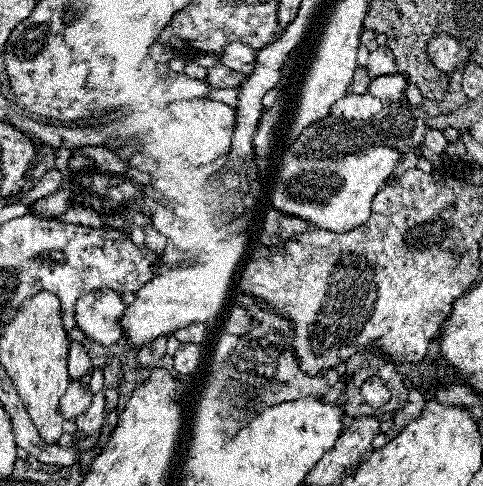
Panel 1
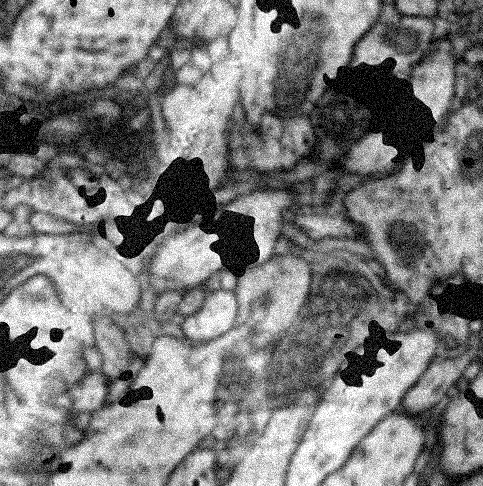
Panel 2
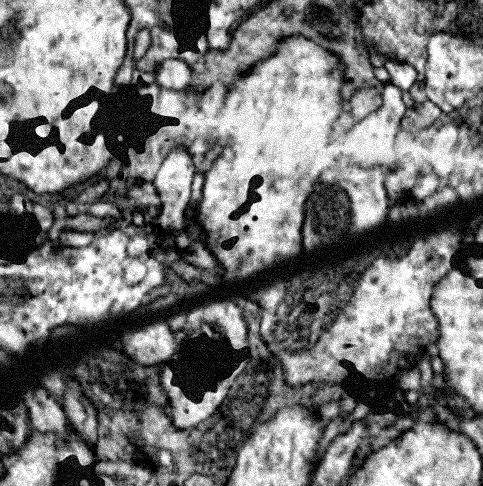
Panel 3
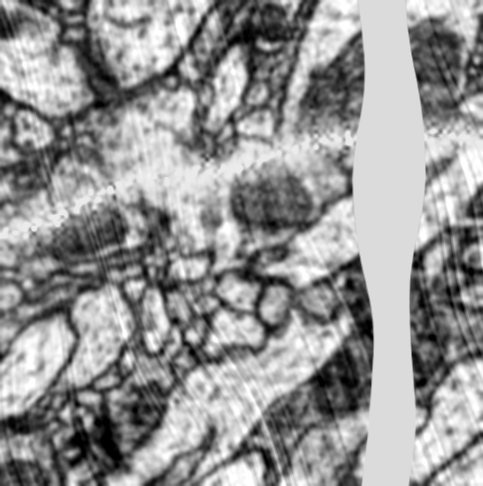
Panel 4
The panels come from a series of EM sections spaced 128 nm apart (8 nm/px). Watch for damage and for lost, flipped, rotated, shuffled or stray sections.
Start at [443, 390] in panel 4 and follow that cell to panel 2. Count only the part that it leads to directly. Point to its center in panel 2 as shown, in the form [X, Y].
[370, 388]

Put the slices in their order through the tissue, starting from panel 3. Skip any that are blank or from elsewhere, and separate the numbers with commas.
3, 1, 2, 4

